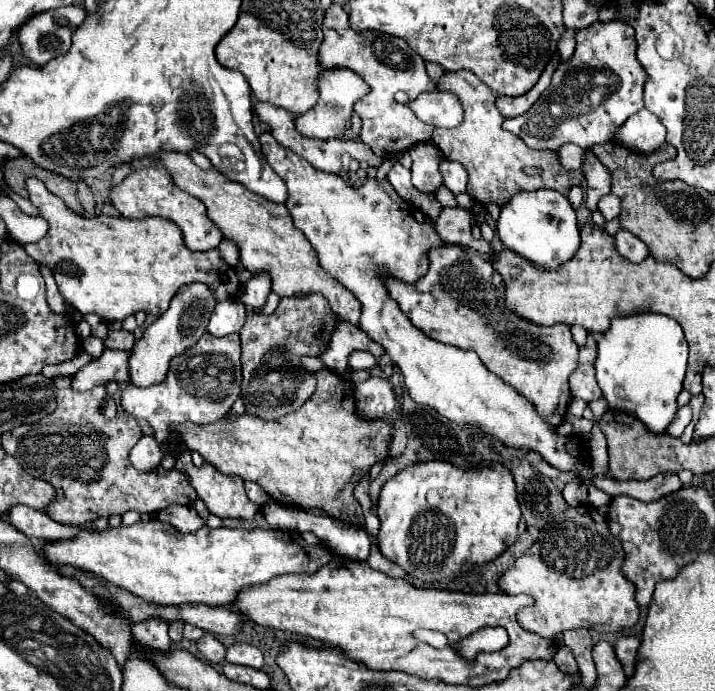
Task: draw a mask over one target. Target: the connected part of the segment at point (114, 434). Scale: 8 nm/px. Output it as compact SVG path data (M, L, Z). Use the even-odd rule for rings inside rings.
M57 376L53 382L57 386L57 410L39 424L21 426L1 436L1 446L7 454L31 476L53 484L55 500L45 508L53 520L83 526L97 518L109 518L111 514L125 514L129 510L151 514L175 502L195 502L197 492L189 486L189 476L181 474L181 470L157 468L143 474L129 464L127 456L141 440L141 428L131 414L119 412L113 420L101 414L99 406L107 392L105 386L77 392L71 386L71 376Z

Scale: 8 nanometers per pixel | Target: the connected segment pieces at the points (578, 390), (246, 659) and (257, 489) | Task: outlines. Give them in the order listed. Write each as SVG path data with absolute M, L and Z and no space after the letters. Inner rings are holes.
M581 364L569 378L571 384L571 392L575 398L581 398L585 402L593 402L603 398L601 388L595 380L595 368L591 364Z
M235 642L227 648L227 660L231 664L241 664L241 666L251 666L251 668L261 668L263 666L263 652L253 646L253 644L243 644Z
M245 482L245 490L247 490L247 496L251 502L263 506L265 504L265 498L269 498L269 494L265 494L265 490L261 490L261 486L253 484L253 482Z

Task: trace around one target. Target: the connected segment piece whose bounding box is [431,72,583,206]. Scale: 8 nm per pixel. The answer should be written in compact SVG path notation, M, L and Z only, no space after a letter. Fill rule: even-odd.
M445 72L445 76L437 84L439 88L447 88L461 100L465 110L465 118L461 126L453 130L435 128L433 144L443 152L447 160L459 162L469 172L467 194L473 196L481 204L507 204L509 198L519 190L539 190L551 188L561 194L569 194L573 186L579 186L583 180L581 170L567 170L559 162L559 154L553 150L531 150L525 142L509 132L505 132L502 124L505 118L495 108L497 94L485 86L473 72ZM527 168L541 168L541 174L529 176Z

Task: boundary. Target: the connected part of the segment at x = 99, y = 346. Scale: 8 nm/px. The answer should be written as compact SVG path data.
M89 336L89 338L85 338L83 342L81 342L81 346L83 346L83 350L85 352L89 352L93 358L99 358L101 356L101 352L103 352L103 340L99 340L97 336Z

